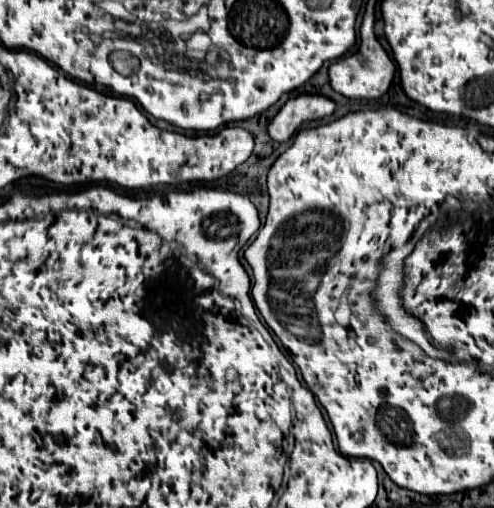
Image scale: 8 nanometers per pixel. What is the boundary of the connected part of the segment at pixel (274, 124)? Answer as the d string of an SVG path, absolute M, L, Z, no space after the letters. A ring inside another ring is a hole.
M300 94L296 98L288 98L288 102L270 122L268 132L274 140L286 142L304 122L324 118L332 114L334 108L336 108L334 100L320 94Z

